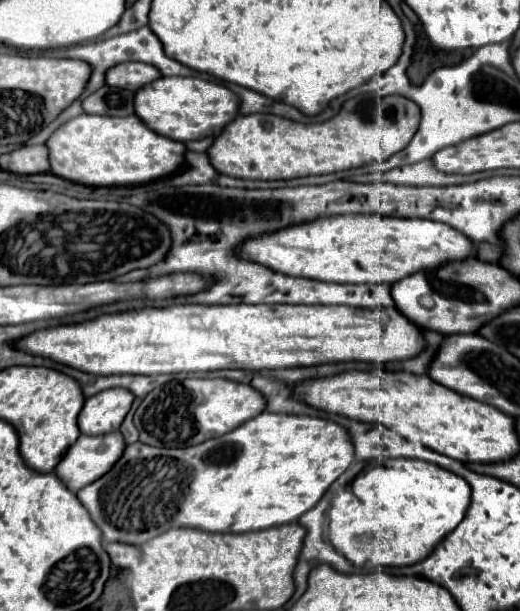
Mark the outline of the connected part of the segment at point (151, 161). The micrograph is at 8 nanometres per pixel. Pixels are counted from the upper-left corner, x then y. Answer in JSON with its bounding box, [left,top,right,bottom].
[45,113,187,187]

